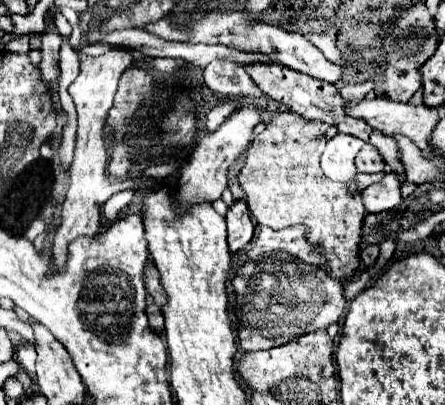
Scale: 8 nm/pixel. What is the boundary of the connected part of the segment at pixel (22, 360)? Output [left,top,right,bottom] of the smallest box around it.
[16,343,37,376]

